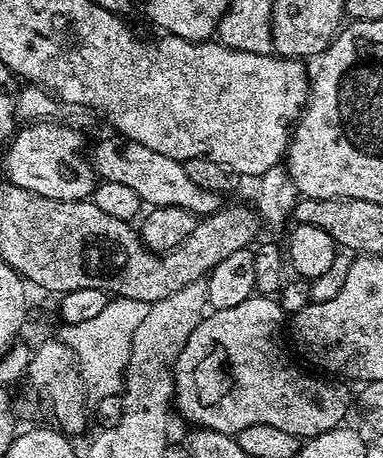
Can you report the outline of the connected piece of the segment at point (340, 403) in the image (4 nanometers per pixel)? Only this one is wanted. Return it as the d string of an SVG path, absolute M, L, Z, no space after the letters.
M255 296L236 308L207 313L174 365L176 410L195 427L231 436L248 424L272 424L303 440L339 429L350 410L349 385L317 373L305 374L290 359L278 339L282 318L282 307L270 296Z

